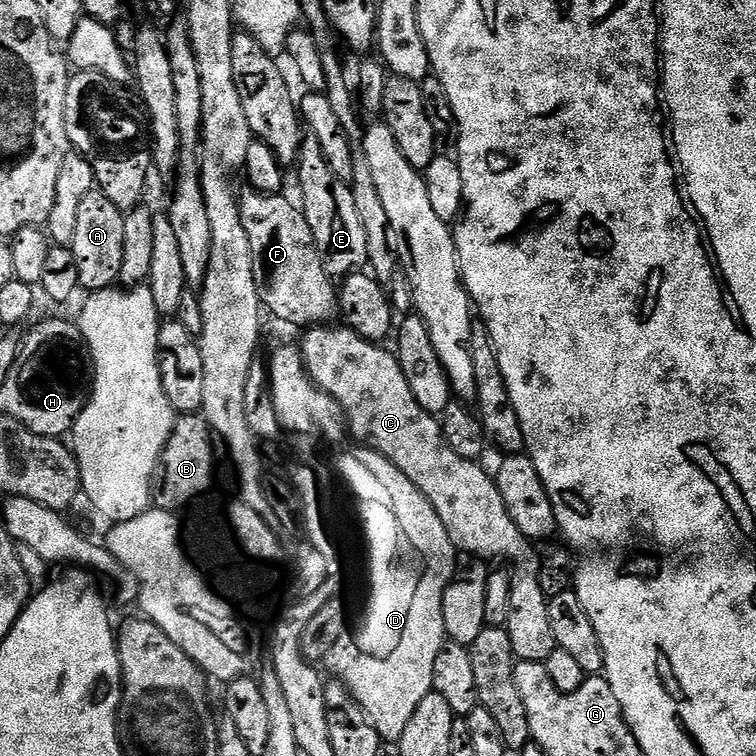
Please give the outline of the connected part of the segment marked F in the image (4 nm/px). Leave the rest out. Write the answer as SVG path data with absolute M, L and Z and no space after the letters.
M249 190L241 191L240 217L246 230L246 238L250 238L250 254L254 258L254 286L258 286L258 298L265 309L268 308L280 320L288 324L297 324L300 330L309 326L327 324L338 312L338 288L334 280L323 268L322 258L318 254L318 246L314 242L314 234L310 230L310 222L306 222L303 207L291 204L284 194L269 194Z

